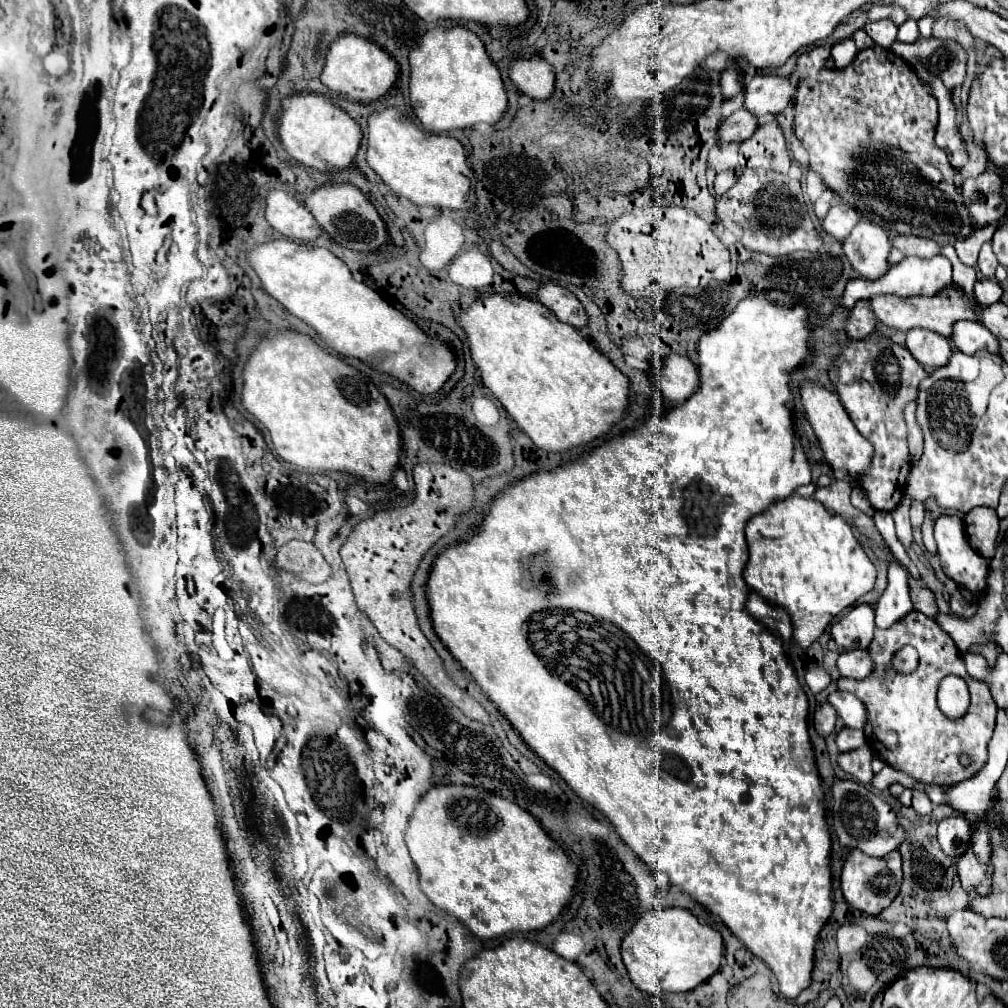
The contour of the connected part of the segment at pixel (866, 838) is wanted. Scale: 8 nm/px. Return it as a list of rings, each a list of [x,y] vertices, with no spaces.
[[[835,779],[831,785],[831,827],[843,847],[859,849],[869,857],[883,857],[897,849],[905,839],[905,831],[895,811],[865,785],[849,779]]]

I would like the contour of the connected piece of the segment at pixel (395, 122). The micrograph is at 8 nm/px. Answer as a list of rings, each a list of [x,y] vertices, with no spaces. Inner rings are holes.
[[[387,107],[369,117],[369,145],[365,155],[369,167],[395,191],[399,197],[407,197],[415,205],[431,205],[437,209],[471,209],[475,203],[473,171],[467,167],[465,147],[447,135],[435,135],[423,131],[411,119],[401,115],[395,107]]]

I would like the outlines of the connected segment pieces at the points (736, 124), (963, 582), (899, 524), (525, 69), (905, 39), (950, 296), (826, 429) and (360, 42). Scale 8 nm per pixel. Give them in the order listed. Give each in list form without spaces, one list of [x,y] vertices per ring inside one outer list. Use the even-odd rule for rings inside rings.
[[[739,109],[719,125],[719,143],[743,143],[755,133],[755,129],[757,119],[745,109]]]
[[[939,515],[935,521],[935,543],[947,577],[971,593],[981,593],[987,585],[987,561],[969,545],[963,519]]]
[[[905,495],[899,505],[891,511],[891,515],[895,515],[895,529],[897,529],[897,537],[903,543],[905,551],[911,549],[913,545],[913,531],[911,531],[911,523],[909,523],[909,505],[911,505],[911,497]]]
[[[541,57],[517,59],[509,67],[509,79],[533,99],[547,99],[553,93],[555,69]]]
[[[905,21],[901,27],[899,27],[899,33],[897,33],[897,41],[899,43],[913,43],[919,39],[919,27],[917,27],[917,21]]]
[[[953,287],[943,289],[935,297],[897,297],[897,295],[877,295],[871,297],[869,303],[873,305],[873,313],[877,313],[879,321],[897,331],[909,331],[915,327],[923,327],[935,331],[943,337],[951,335],[951,325],[959,319],[973,319],[973,311],[967,305],[967,295],[955,291]]]
[[[803,381],[799,385],[799,395],[801,395],[801,403],[805,407],[807,419],[815,431],[815,437],[819,439],[819,445],[825,453],[825,461],[831,465],[835,479],[843,479],[853,483],[853,479],[861,473],[867,473],[871,455],[873,455],[873,447],[871,443],[855,429],[853,421],[849,419],[845,407],[841,405],[841,401],[837,399],[835,393],[831,393],[827,387],[815,383],[815,381]]]
[[[341,33],[335,41],[331,41],[327,49],[321,83],[335,91],[339,97],[369,103],[383,97],[393,87],[397,73],[399,65],[381,47],[365,41],[363,37],[357,37],[355,33]]]

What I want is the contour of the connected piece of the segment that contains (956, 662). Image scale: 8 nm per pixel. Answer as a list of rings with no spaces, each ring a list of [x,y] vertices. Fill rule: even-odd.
[[[911,611],[889,629],[875,629],[877,635],[869,645],[869,655],[875,663],[875,671],[863,679],[839,679],[837,689],[857,695],[867,709],[865,739],[867,745],[893,769],[905,771],[923,783],[951,783],[957,785],[971,779],[987,761],[987,743],[993,737],[997,705],[991,691],[979,679],[973,679],[963,663],[953,639],[927,615]],[[911,645],[919,649],[919,669],[909,675],[897,675],[889,667],[889,659],[901,647]],[[877,667],[883,667],[883,677],[877,677]],[[947,675],[969,677],[971,705],[959,719],[949,719],[937,705],[939,683]],[[967,753],[971,763],[963,765],[959,757]]]

